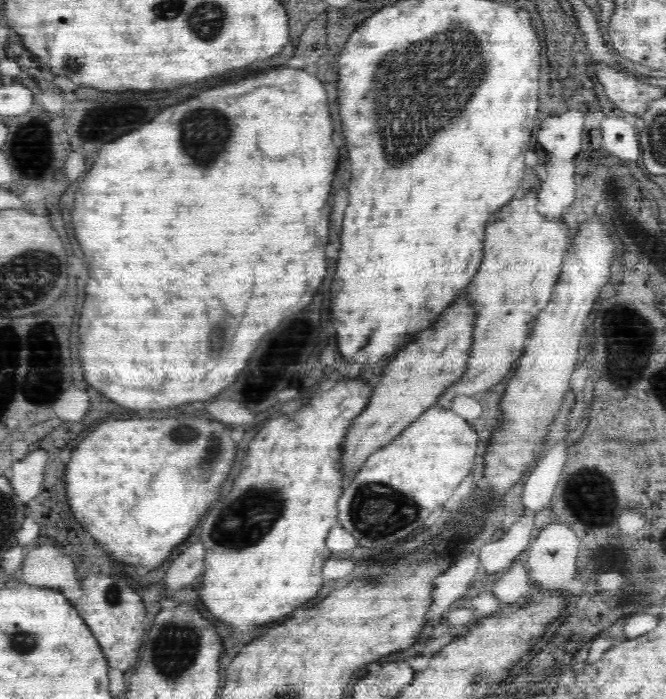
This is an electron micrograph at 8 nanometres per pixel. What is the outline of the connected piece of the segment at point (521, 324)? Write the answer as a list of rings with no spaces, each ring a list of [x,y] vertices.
[[[528,194],[522,200],[512,200],[496,210],[486,228],[484,260],[474,280],[468,286],[474,298],[478,318],[474,322],[474,346],[466,361],[465,373],[450,388],[440,394],[436,406],[451,408],[452,398],[475,397],[492,388],[512,370],[525,350],[526,338],[534,328],[534,320],[550,302],[554,284],[562,272],[568,246],[568,226],[562,218],[546,220],[536,210],[536,196]]]

